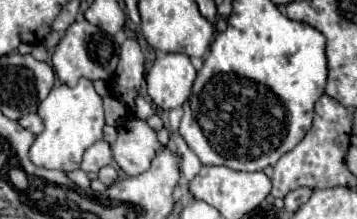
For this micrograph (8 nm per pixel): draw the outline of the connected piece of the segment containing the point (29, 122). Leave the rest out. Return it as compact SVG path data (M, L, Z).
M27 114L27 116L23 116L23 118L19 120L19 124L21 124L23 128L31 130L33 134L39 134L39 132L43 130L43 120L39 118L39 114Z

